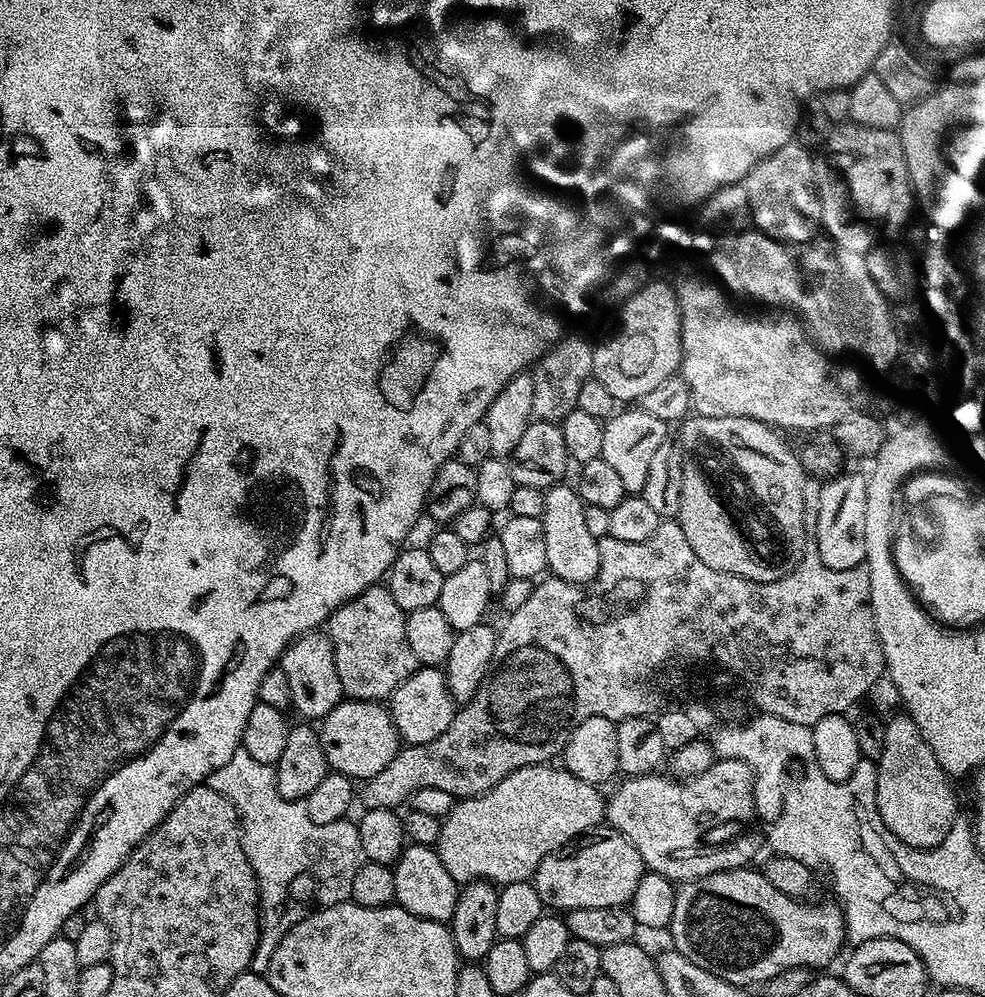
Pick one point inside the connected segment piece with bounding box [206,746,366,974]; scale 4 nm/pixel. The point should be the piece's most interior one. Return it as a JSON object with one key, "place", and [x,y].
{"place":[281,842]}

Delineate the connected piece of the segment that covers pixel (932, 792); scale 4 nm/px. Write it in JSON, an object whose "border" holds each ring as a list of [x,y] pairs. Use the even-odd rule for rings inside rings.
{"border":[[[899,714],[884,726],[884,745],[875,765],[877,808],[882,822],[911,848],[933,848],[950,834],[950,826],[958,819],[956,792],[948,773],[942,770],[934,750],[922,738],[918,726],[907,714]]]}

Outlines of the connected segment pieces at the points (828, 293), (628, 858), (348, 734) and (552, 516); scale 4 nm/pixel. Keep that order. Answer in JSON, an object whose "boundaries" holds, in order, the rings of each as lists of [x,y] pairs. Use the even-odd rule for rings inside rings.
{"boundaries":[[[[755,230],[734,232],[725,235],[721,240],[724,241],[722,241],[721,244],[719,241],[719,243],[703,257],[703,260],[705,259],[704,265],[702,265],[697,272],[692,272],[689,276],[682,277],[680,284],[677,283],[675,285],[676,297],[680,303],[680,337],[682,338],[682,358],[680,360],[678,375],[682,377],[688,387],[691,411],[695,413],[695,415],[705,416],[706,418],[754,418],[755,420],[761,420],[763,424],[772,425],[772,427],[777,430],[785,430],[784,428],[793,428],[796,432],[816,432],[819,428],[831,430],[836,423],[861,407],[860,399],[863,398],[864,391],[868,388],[868,379],[870,379],[875,372],[880,372],[879,374],[887,373],[889,369],[899,361],[896,359],[899,358],[900,347],[902,347],[902,341],[898,333],[896,333],[896,327],[892,321],[892,308],[890,307],[889,301],[885,300],[882,293],[878,290],[878,286],[874,286],[874,278],[870,278],[870,273],[866,270],[864,253],[846,250],[842,246],[835,244],[833,240],[827,238],[808,240],[805,244],[783,244],[780,240],[770,238],[765,232],[757,232]]],[[[601,826],[576,837],[554,854],[546,854],[538,866],[534,883],[538,898],[542,898],[544,905],[552,910],[618,906],[631,901],[645,871],[642,854],[634,850],[634,842],[630,842],[630,838],[626,838],[617,828]]],[[[341,700],[334,710],[330,710],[330,714],[319,721],[318,731],[329,769],[349,776],[353,782],[374,778],[374,774],[379,774],[393,761],[394,754],[402,747],[387,707],[374,700]]],[[[571,483],[553,484],[544,493],[544,512],[540,516],[546,534],[547,571],[559,580],[587,585],[598,574],[600,541],[586,526],[585,502]]]]}

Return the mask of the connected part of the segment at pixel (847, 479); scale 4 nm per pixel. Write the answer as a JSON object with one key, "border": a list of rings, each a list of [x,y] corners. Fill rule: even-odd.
{"border":[[[845,471],[836,474],[832,480],[821,483],[818,494],[818,526],[816,541],[818,554],[830,570],[850,570],[859,568],[868,559],[866,554],[866,498],[868,497],[868,482],[856,472]]]}

